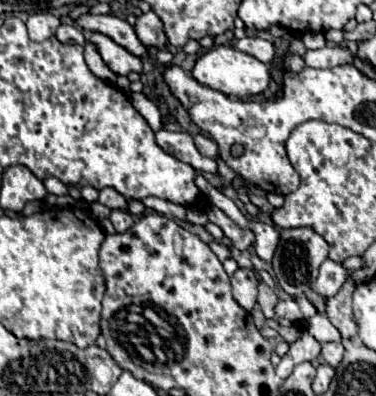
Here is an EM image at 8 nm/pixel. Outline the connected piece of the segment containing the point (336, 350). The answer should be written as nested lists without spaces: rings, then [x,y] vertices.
[[[327,342],[327,344],[323,344],[323,348],[321,348],[321,356],[323,356],[323,358],[327,360],[327,364],[333,366],[333,368],[339,366],[343,354],[345,354],[345,348],[343,348],[341,342]]]

